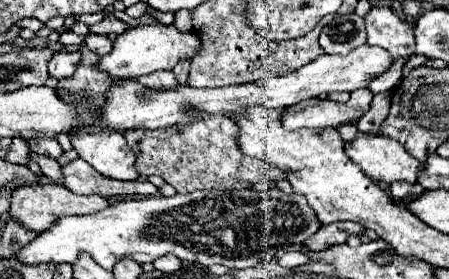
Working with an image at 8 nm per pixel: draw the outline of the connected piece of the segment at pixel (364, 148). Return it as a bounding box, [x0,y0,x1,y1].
[344,132,420,184]

